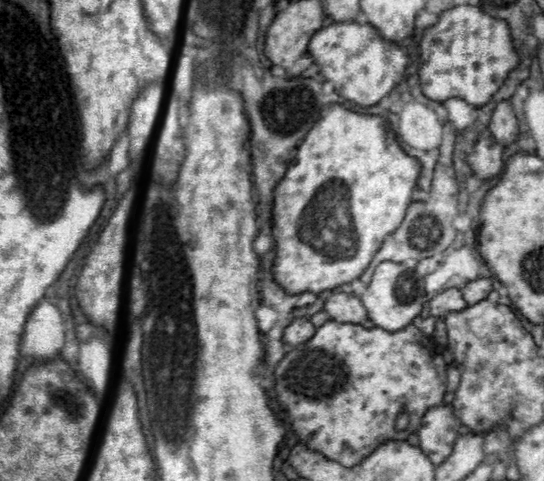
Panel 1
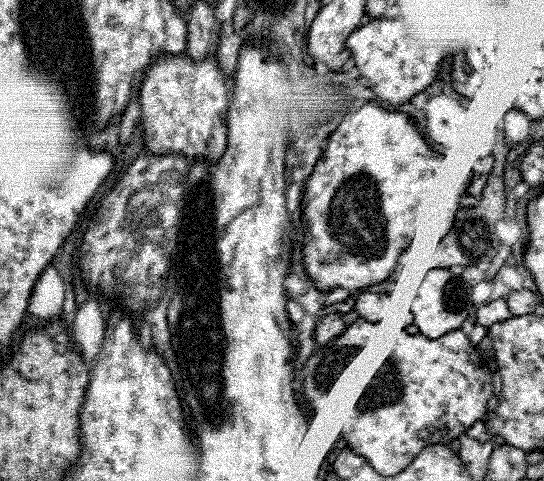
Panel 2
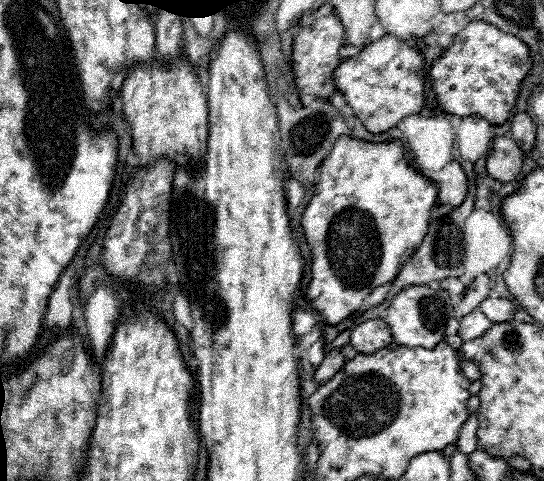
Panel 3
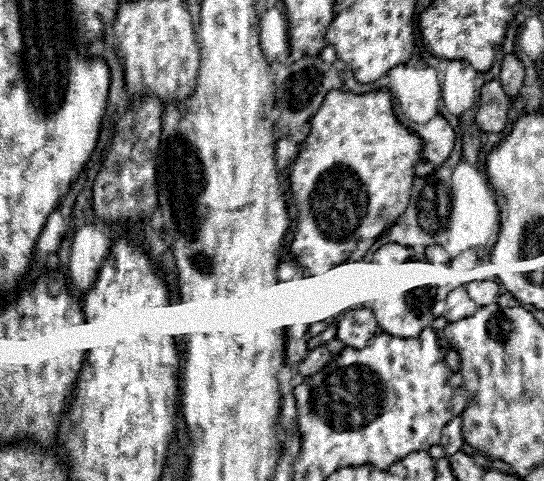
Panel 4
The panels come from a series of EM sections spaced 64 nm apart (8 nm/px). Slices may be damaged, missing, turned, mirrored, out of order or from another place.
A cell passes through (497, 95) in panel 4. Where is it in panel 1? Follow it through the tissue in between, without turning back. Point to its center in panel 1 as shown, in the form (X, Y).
(486, 161)

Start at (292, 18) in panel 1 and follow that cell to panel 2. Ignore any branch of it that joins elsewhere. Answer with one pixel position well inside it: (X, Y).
(336, 22)

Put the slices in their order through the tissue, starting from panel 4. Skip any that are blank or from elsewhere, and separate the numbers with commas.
4, 3, 2, 1

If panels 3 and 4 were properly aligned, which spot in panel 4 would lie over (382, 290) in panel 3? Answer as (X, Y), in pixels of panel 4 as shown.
(366, 248)

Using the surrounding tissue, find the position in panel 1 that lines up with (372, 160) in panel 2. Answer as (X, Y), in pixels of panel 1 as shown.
(344, 164)

